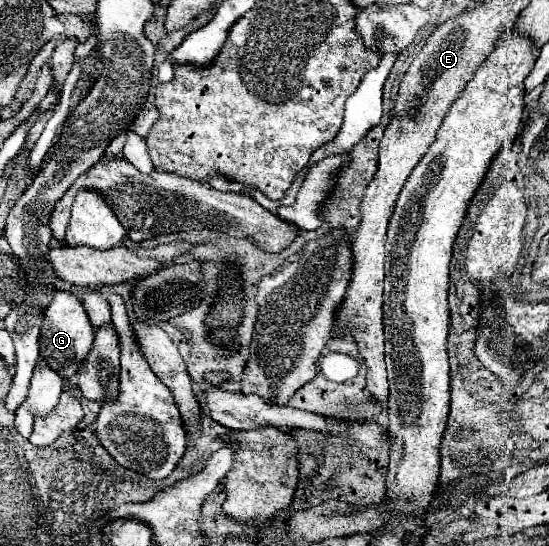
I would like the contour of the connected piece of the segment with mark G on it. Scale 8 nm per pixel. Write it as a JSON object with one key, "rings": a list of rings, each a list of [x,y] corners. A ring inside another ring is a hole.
{"rings":[[[54,290],[52,300],[44,310],[40,326],[40,356],[50,368],[54,368],[62,378],[70,378],[80,368],[90,344],[94,342],[94,328],[82,308],[82,302],[74,296],[72,290]],[[84,334],[84,336],[82,336]]]}

